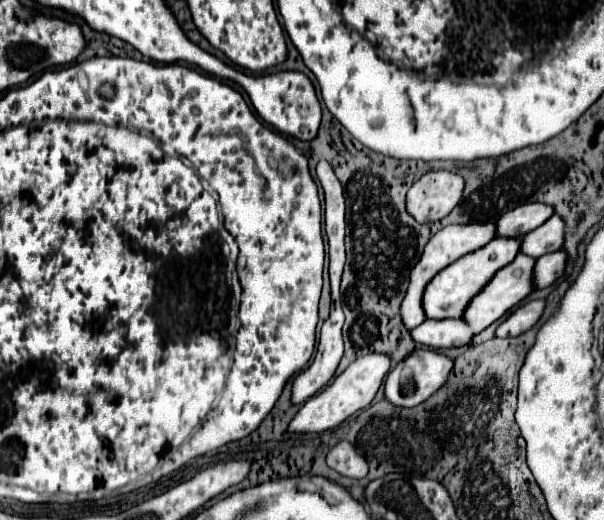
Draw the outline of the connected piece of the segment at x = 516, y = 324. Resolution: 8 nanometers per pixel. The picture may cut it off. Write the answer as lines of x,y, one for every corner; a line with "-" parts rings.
532,300
532,302
518,306
504,322
498,324
496,336
510,338
510,336
518,336
518,334
530,330
542,316
542,310
544,310
544,300

